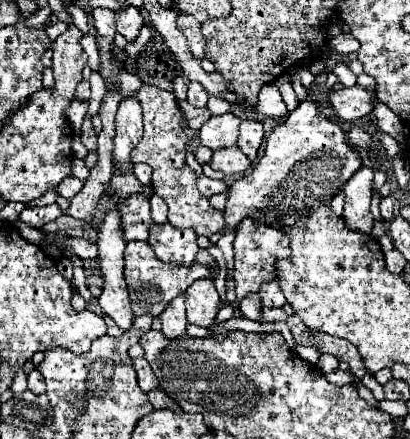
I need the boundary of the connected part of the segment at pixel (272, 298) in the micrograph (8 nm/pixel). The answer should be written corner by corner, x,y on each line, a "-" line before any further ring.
266,282
260,286
260,292
258,292
260,300
264,306
284,306
286,304
286,298
278,286
278,282

